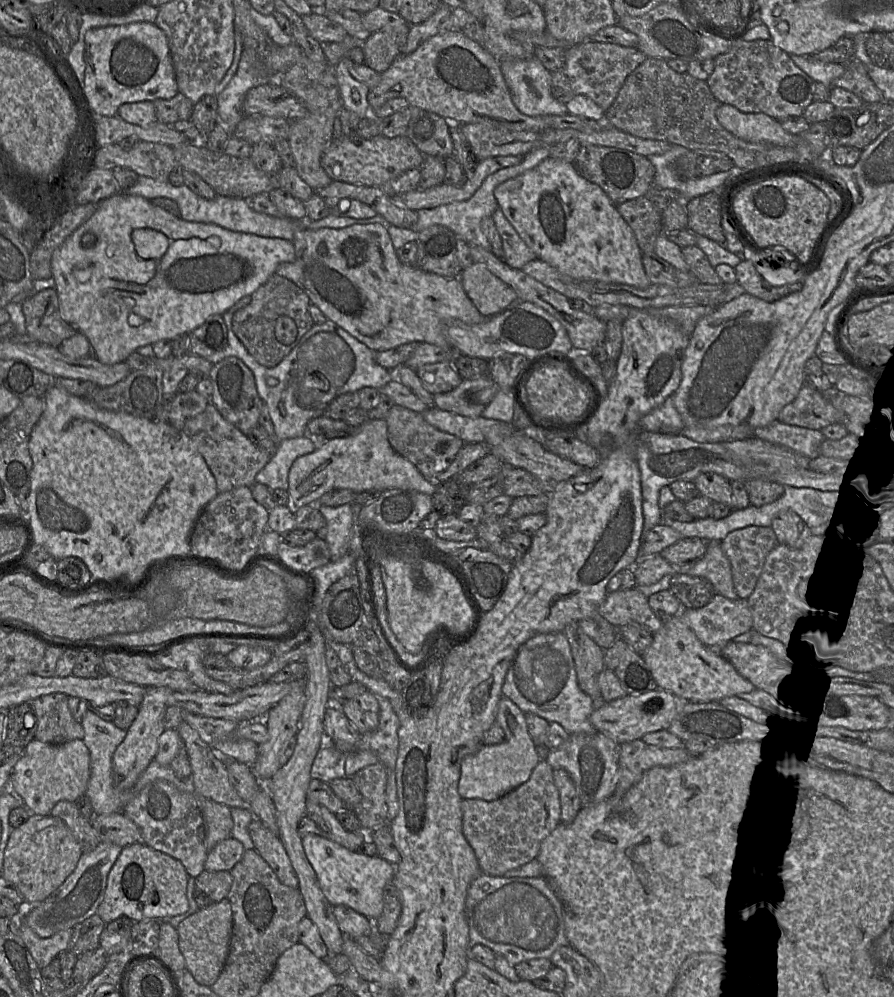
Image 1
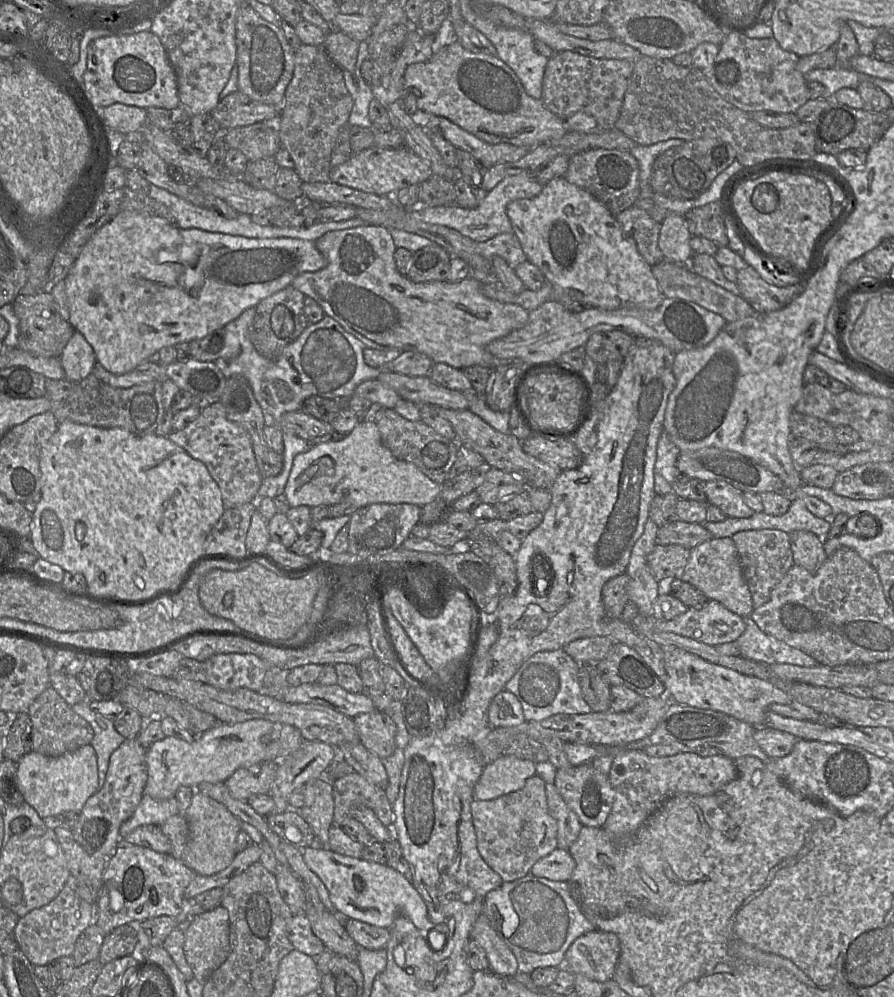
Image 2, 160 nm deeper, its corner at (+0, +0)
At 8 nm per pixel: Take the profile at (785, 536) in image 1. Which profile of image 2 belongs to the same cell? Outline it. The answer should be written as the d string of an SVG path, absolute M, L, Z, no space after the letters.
M799 530L789 534L794 564L815 572L826 561L823 540L810 531Z

